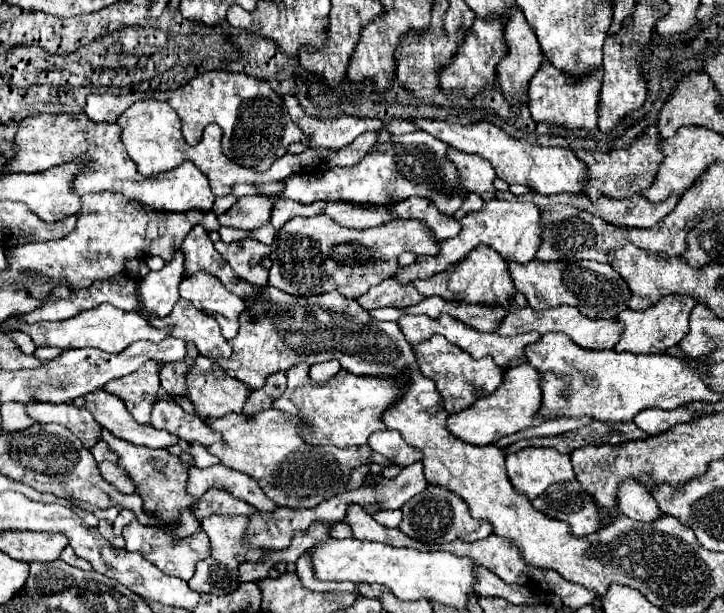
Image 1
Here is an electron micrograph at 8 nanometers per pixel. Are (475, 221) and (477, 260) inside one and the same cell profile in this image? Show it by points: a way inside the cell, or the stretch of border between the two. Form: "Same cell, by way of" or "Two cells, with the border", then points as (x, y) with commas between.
Two cells, with the border (440, 272), (458, 264), (465, 256), (469, 255), (469, 252), (472, 252), (480, 245), (490, 246), (506, 259)

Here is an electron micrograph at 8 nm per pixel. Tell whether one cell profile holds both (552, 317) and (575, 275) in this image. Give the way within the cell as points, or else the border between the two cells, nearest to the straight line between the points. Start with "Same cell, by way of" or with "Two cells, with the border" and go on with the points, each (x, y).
Two cells, with the border (528, 305), (535, 310), (542, 310), (545, 308), (556, 308), (561, 304), (568, 304), (578, 308), (579, 312), (584, 313), (585, 316), (597, 318)

